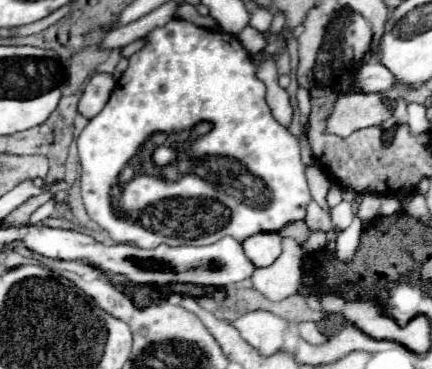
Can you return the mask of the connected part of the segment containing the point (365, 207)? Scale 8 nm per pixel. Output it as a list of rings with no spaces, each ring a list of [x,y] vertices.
[[[376,193],[364,195],[362,203],[360,203],[360,209],[358,209],[358,219],[362,223],[372,221],[378,215],[378,209],[380,209],[380,195],[376,195]]]

